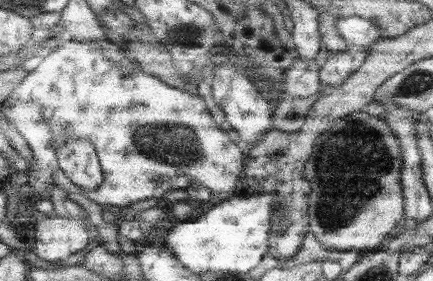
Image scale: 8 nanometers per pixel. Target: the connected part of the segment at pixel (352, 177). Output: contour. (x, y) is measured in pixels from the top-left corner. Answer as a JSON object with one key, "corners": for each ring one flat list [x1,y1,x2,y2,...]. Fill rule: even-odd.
{"corners":[[354,111,338,119,314,142,314,152,306,160,304,174,311,184,310,206,308,207,309,232,323,248,340,252,348,250,373,252,378,250,384,238,393,235,396,224,404,218,403,190,401,187,402,154,397,136,382,118]]}

